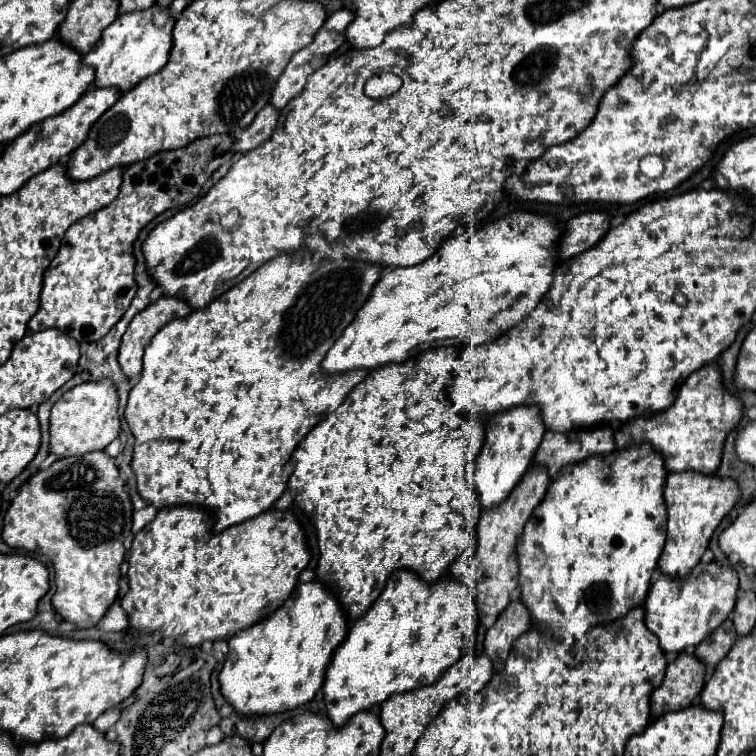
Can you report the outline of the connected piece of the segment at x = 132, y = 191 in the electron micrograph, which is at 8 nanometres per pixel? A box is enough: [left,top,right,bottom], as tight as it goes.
[29,135,233,341]

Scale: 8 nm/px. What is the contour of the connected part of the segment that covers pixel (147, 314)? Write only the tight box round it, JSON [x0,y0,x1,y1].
[119,297,193,379]

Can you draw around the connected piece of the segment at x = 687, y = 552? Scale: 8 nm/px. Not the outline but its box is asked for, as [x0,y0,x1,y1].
[659,471,741,577]

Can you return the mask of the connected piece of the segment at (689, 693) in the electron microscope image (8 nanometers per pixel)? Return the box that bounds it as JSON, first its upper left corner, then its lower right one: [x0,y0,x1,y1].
[651,651,707,717]

